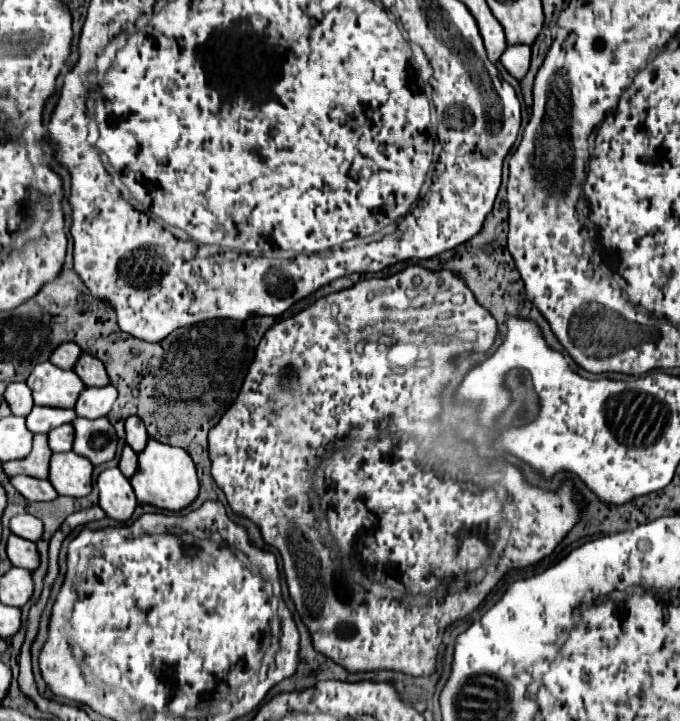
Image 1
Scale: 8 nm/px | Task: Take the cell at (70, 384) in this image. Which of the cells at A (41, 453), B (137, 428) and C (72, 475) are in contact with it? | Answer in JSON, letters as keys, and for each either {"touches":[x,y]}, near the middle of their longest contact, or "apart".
{"A":"apart","B":"apart","C":"apart"}

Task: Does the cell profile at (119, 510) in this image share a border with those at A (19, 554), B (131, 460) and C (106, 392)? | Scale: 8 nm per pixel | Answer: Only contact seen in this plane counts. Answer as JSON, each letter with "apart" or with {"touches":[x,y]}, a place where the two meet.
{"A":"apart","B":{"touches":[122,472]},"C":"apart"}

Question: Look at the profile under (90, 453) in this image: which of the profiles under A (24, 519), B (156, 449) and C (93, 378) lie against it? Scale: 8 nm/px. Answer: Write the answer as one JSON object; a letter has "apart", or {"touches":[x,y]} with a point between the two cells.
{"A":"apart","B":"apart","C":"apart"}

